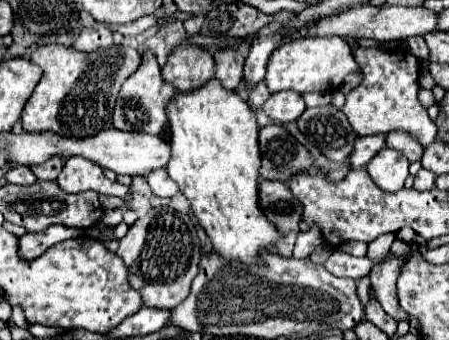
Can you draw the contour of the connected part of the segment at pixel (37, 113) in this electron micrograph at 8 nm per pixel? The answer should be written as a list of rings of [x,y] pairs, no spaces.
[[[43,45],[37,47],[29,59],[43,69],[43,77],[23,109],[23,131],[51,131],[63,137],[81,137],[83,127],[99,123],[99,117],[101,123],[111,123],[119,87],[141,65],[139,51],[123,45],[95,53],[79,53],[63,45]]]

